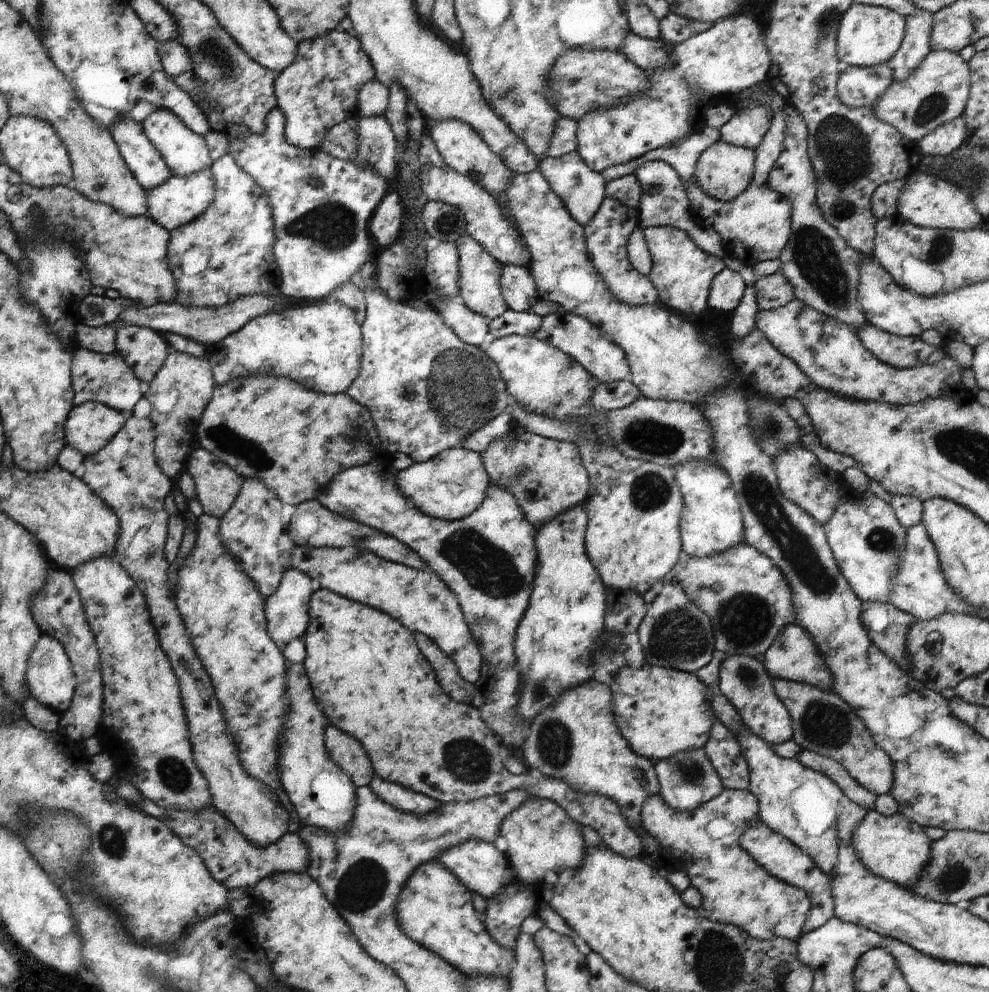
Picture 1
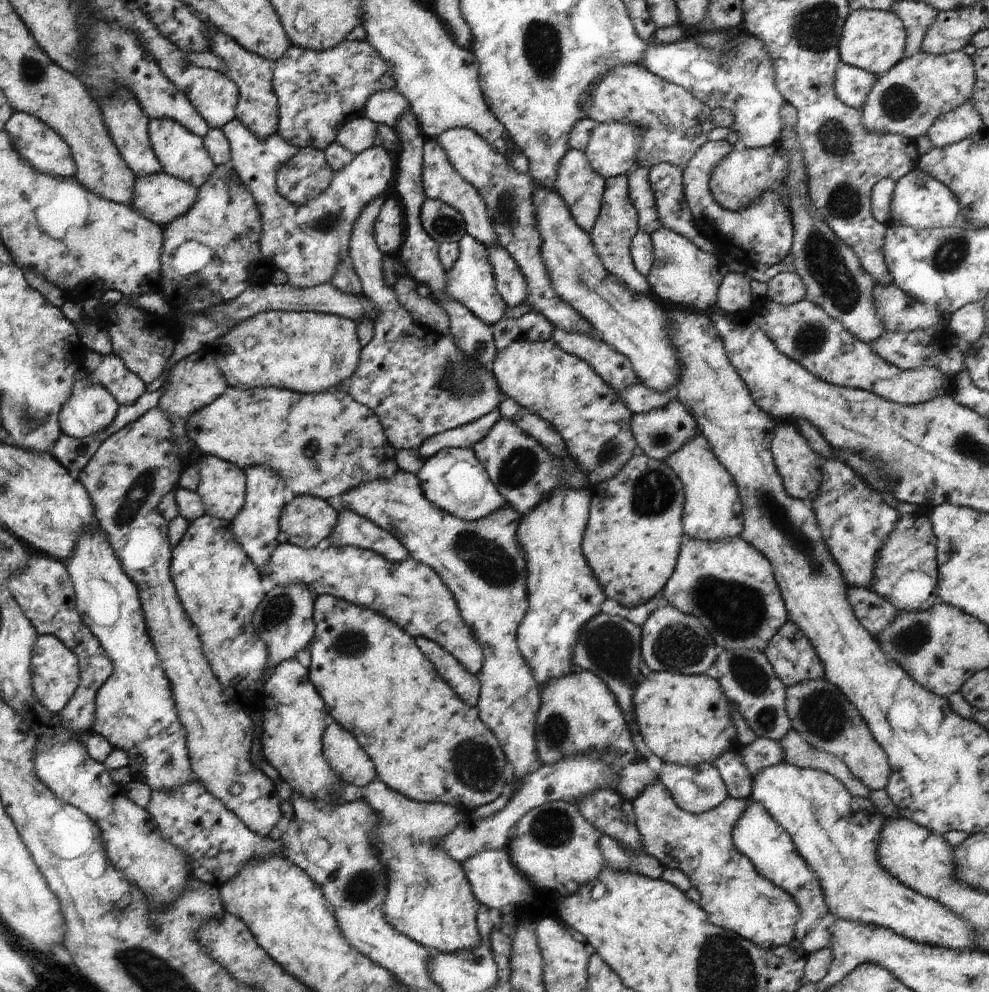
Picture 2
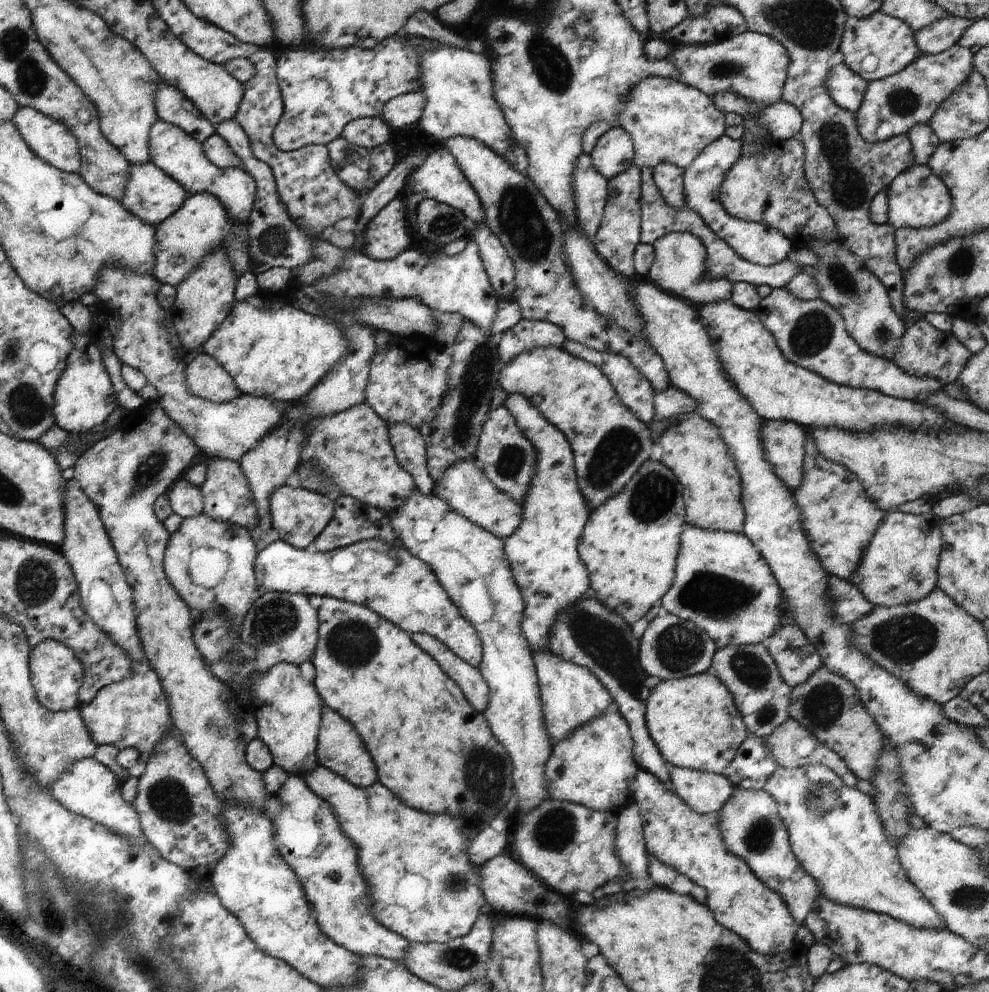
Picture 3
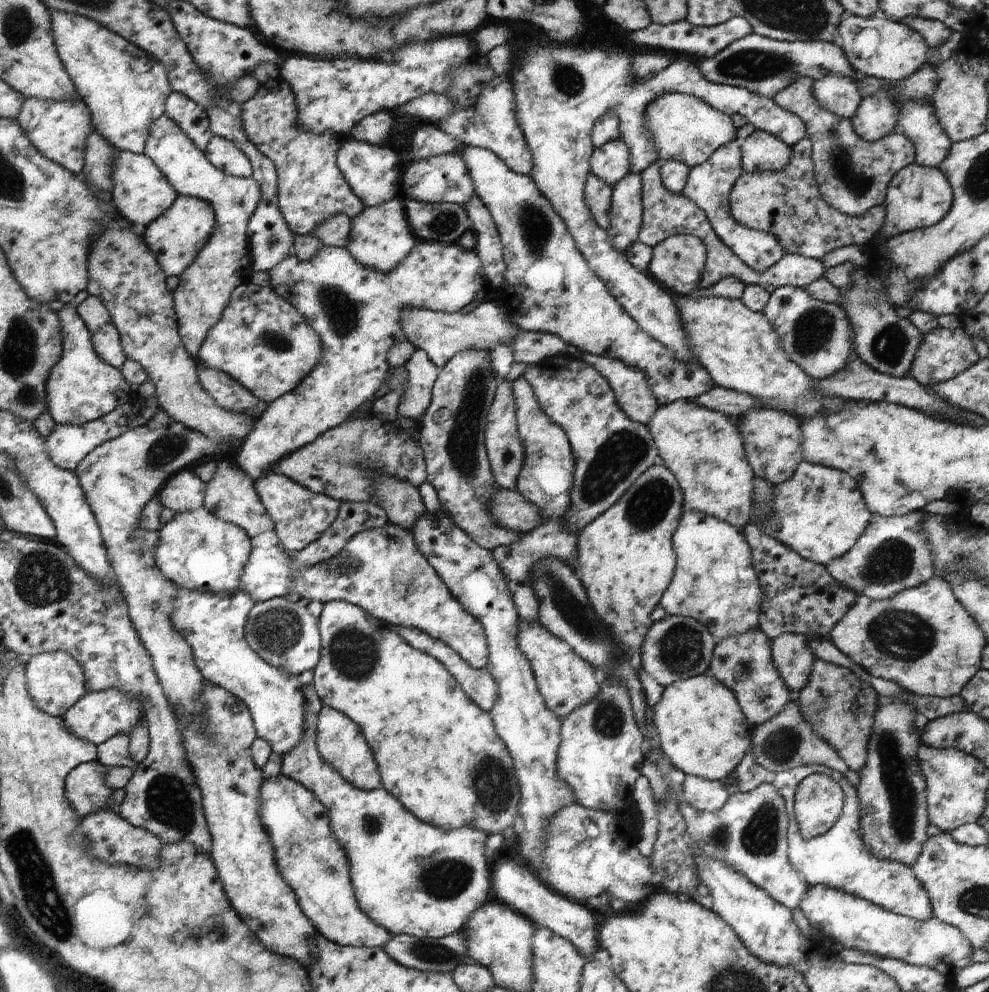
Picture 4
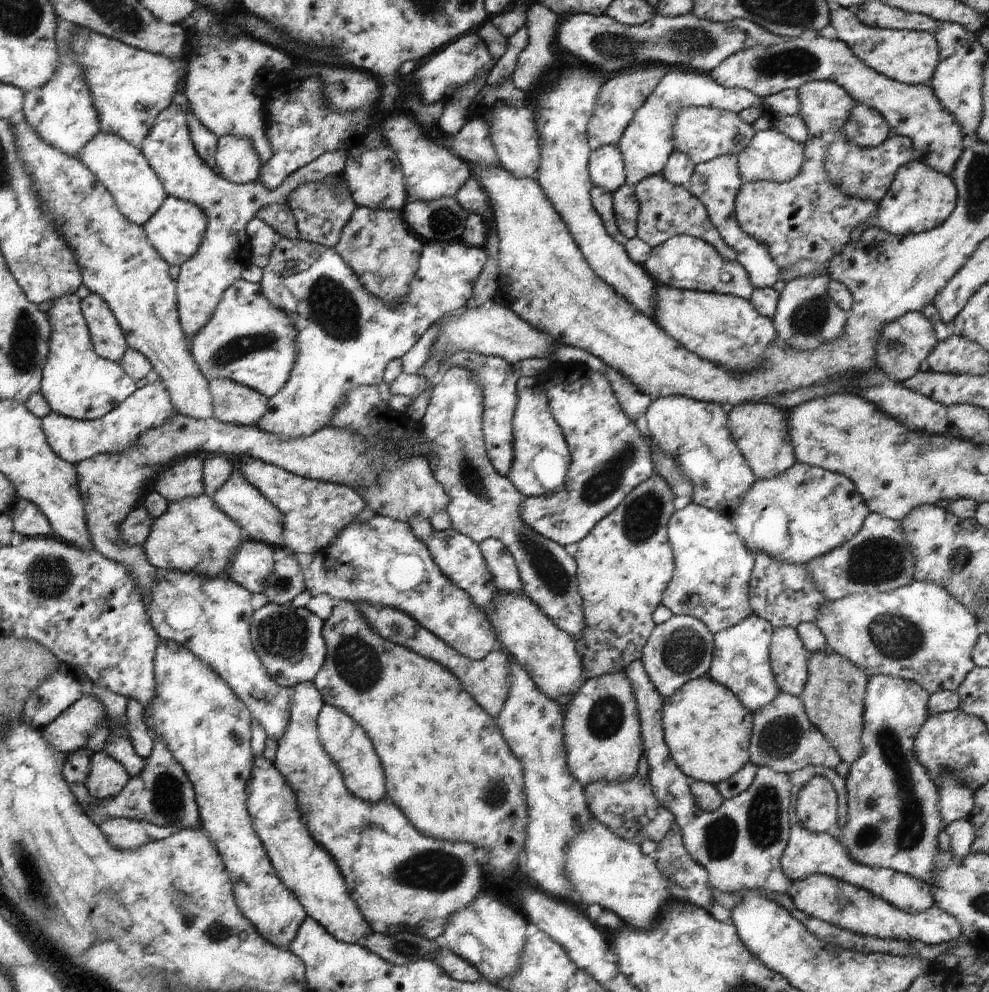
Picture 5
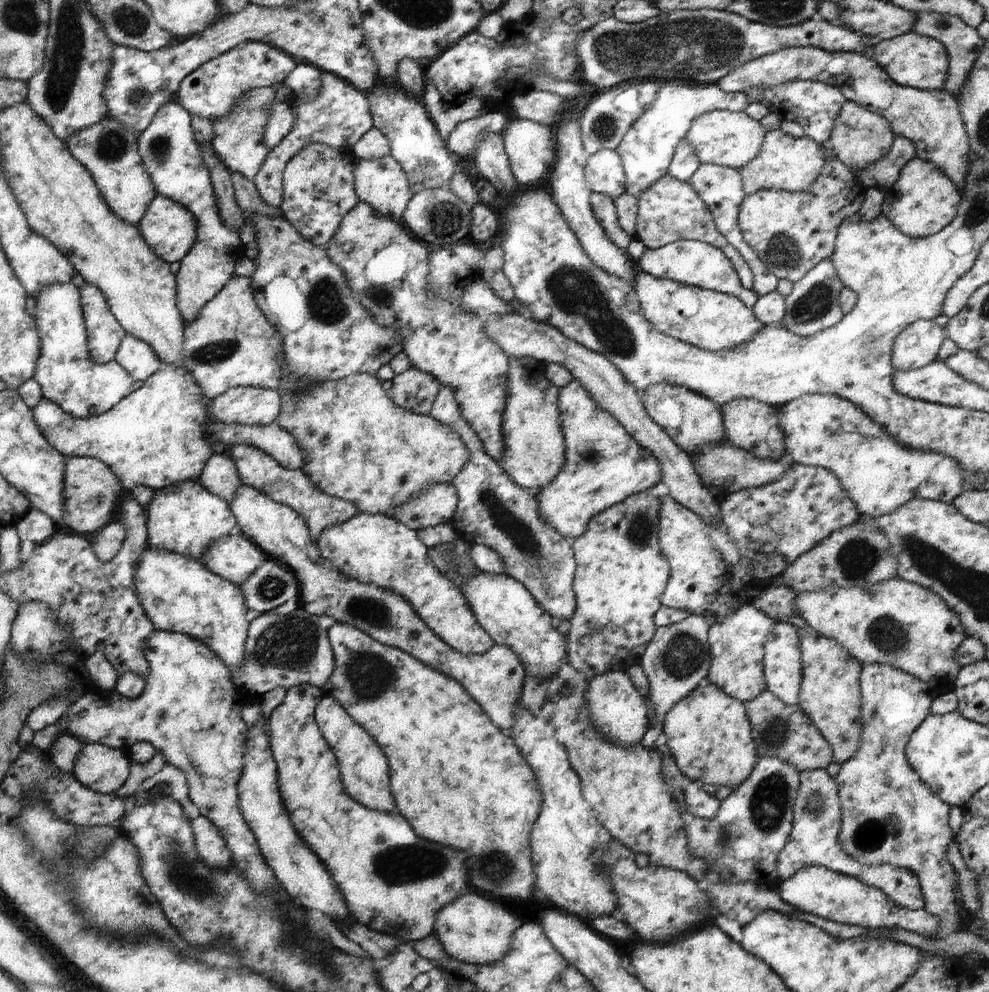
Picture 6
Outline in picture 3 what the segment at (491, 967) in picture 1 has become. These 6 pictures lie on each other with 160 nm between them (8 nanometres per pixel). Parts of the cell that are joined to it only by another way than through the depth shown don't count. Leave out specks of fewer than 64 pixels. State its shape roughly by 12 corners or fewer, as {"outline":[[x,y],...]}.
{"outline":[[299,776],[356,848],[373,918],[411,944],[469,932],[466,850],[489,822],[379,782]]}

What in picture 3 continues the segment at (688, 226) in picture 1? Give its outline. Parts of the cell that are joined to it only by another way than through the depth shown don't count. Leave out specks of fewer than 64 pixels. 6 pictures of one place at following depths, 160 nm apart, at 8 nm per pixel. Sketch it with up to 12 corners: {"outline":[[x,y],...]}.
{"outline":[[659,163],[652,179],[662,199],[685,207],[684,169]]}

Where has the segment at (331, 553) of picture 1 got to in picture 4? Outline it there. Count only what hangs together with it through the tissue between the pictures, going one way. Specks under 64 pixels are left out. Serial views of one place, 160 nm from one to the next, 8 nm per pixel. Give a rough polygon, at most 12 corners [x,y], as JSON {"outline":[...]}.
{"outline":[[393,523],[304,569],[251,547],[239,591],[342,600],[473,668],[483,627]]}

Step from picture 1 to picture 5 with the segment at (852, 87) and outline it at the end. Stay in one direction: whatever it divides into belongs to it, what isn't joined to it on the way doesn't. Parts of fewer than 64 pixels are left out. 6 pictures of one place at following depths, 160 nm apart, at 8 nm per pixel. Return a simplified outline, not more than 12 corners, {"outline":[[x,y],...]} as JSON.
{"outline":[[831,81],[796,88],[810,137],[839,132],[856,102]]}

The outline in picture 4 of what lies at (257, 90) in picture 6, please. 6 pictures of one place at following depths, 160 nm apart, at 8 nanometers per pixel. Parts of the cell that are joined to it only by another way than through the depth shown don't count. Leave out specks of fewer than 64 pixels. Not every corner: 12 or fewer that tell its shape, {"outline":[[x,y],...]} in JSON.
{"outline":[[213,135],[203,151],[223,173],[249,177],[247,157],[231,142]]}

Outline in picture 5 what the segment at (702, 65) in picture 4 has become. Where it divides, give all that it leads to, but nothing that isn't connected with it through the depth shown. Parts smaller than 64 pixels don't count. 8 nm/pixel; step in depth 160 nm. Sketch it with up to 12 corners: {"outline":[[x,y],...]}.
{"outline":[[837,39],[728,56],[708,75],[762,99],[831,81],[948,177],[961,126],[927,85],[875,72]]}

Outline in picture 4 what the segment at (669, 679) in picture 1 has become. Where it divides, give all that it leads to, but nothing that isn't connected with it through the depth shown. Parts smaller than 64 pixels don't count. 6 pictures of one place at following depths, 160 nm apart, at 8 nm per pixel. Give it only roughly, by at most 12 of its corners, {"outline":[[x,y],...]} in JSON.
{"outline":[[707,673],[651,708],[660,751],[684,775],[727,776],[754,726]]}

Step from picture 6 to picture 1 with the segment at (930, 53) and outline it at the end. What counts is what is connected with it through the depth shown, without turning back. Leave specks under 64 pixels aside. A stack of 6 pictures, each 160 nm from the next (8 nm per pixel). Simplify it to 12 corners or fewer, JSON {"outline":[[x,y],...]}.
{"outline":[[853,2],[839,19],[836,57],[856,67],[897,52],[904,18]]}

